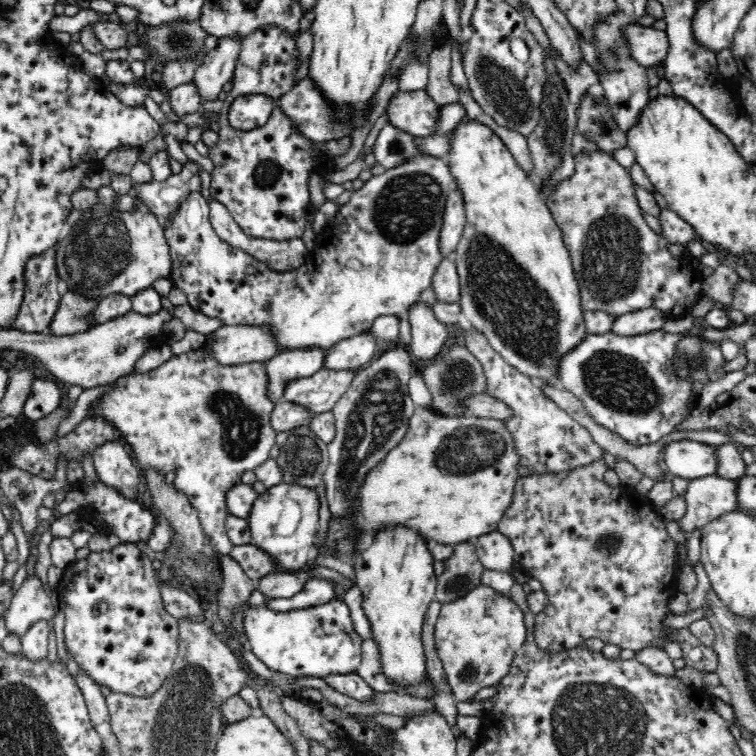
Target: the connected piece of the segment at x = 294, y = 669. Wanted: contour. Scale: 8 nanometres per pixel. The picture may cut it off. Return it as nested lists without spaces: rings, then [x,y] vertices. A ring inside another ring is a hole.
[[[336,599],[322,603],[320,606],[306,607],[300,610],[274,612],[265,606],[252,606],[244,602],[236,612],[241,612],[244,634],[250,645],[247,646],[254,656],[261,660],[274,672],[286,674],[291,678],[318,677],[321,679],[330,675],[345,675],[355,673],[361,663],[360,646],[363,636],[354,630],[349,606],[344,601]]]

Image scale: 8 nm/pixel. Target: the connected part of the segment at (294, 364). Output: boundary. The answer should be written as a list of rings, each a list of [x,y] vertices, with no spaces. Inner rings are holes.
[[[314,348],[314,350],[288,350],[264,362],[268,375],[266,397],[274,404],[279,403],[283,400],[286,384],[312,376],[322,369],[324,360],[325,352]]]

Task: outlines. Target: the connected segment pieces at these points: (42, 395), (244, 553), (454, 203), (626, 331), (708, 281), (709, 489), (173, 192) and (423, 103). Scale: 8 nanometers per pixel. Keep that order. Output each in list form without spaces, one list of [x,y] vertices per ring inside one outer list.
[[[34,376],[23,413],[32,421],[46,418],[60,406],[62,396],[58,383]]]
[[[252,543],[233,545],[229,555],[240,564],[244,573],[252,580],[262,578],[274,570],[274,559]]]
[[[452,191],[446,199],[443,226],[440,232],[439,248],[444,260],[457,250],[465,228],[465,209],[460,191]]]
[[[647,308],[617,316],[611,331],[618,336],[634,336],[660,329],[668,316],[658,309]]]
[[[718,265],[709,276],[704,276],[701,288],[703,295],[710,296],[716,305],[730,305],[733,287],[739,282],[739,277],[732,268]]]
[[[716,474],[688,480],[688,489],[684,494],[686,512],[677,521],[684,532],[685,543],[676,544],[676,556],[681,563],[687,558],[686,540],[696,530],[702,530],[706,523],[712,522],[720,515],[738,510],[736,506],[737,482]]]
[[[188,161],[179,173],[172,173],[166,181],[132,182],[131,190],[146,209],[162,219],[168,219],[170,213],[179,209],[190,192],[201,192],[202,171],[200,163]]]
[[[399,90],[391,96],[387,106],[388,124],[413,137],[432,136],[442,110],[425,90]]]

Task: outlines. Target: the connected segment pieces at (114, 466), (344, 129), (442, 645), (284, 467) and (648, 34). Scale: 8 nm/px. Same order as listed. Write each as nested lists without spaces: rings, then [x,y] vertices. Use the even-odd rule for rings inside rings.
[[[104,442],[94,448],[92,455],[97,475],[104,485],[118,489],[126,498],[141,499],[137,489],[140,470],[134,465],[133,455],[124,442]]]
[[[306,77],[276,100],[276,106],[290,119],[294,129],[313,142],[342,138],[352,133],[348,125],[334,125],[330,121],[332,105],[314,89]]]
[[[481,584],[458,600],[443,603],[434,628],[434,645],[447,674],[455,702],[472,702],[482,689],[497,686],[510,672],[514,657],[526,637],[527,630],[522,610],[512,599],[504,597],[490,586]]]
[[[308,425],[279,432],[276,442],[282,484],[297,484],[311,490],[324,484],[323,474],[329,462],[327,444]]]
[[[626,24],[620,28],[622,39],[630,49],[630,57],[645,67],[654,66],[664,60],[669,44],[666,31],[638,25]]]

